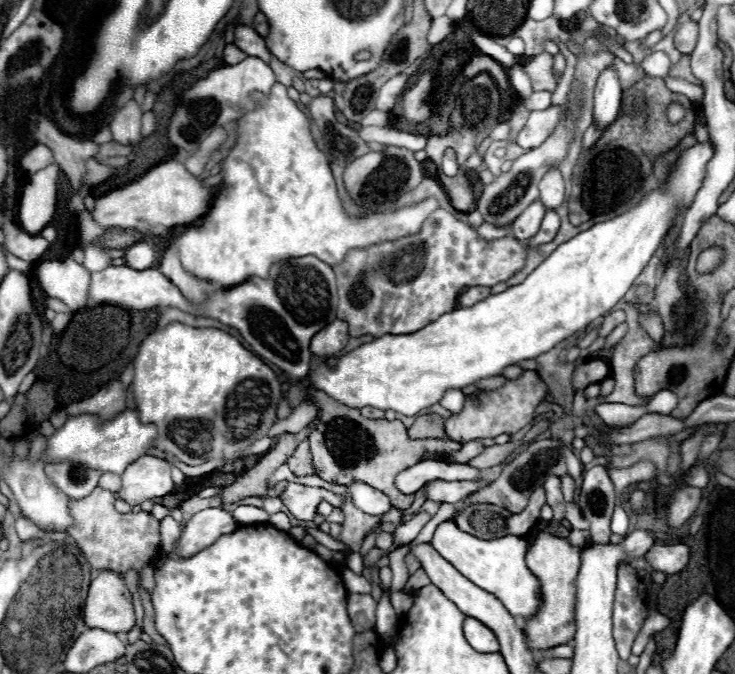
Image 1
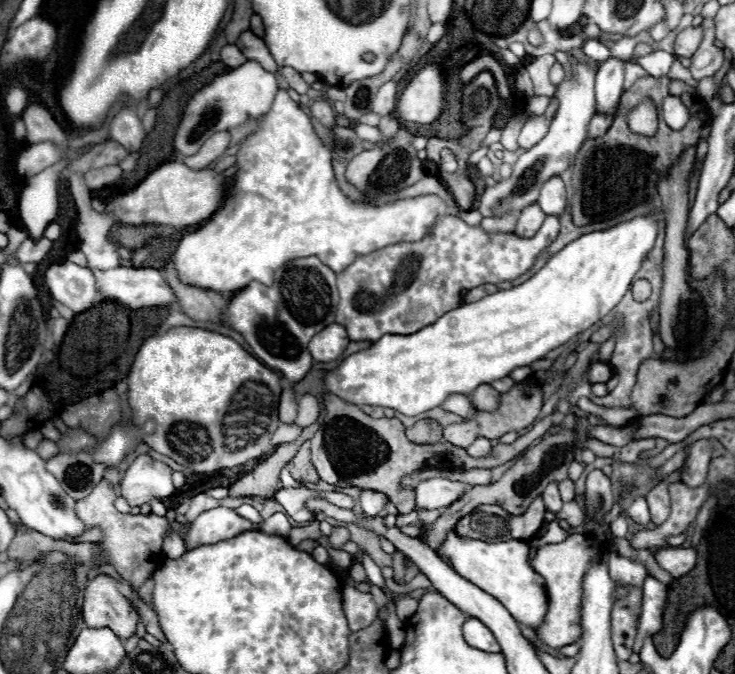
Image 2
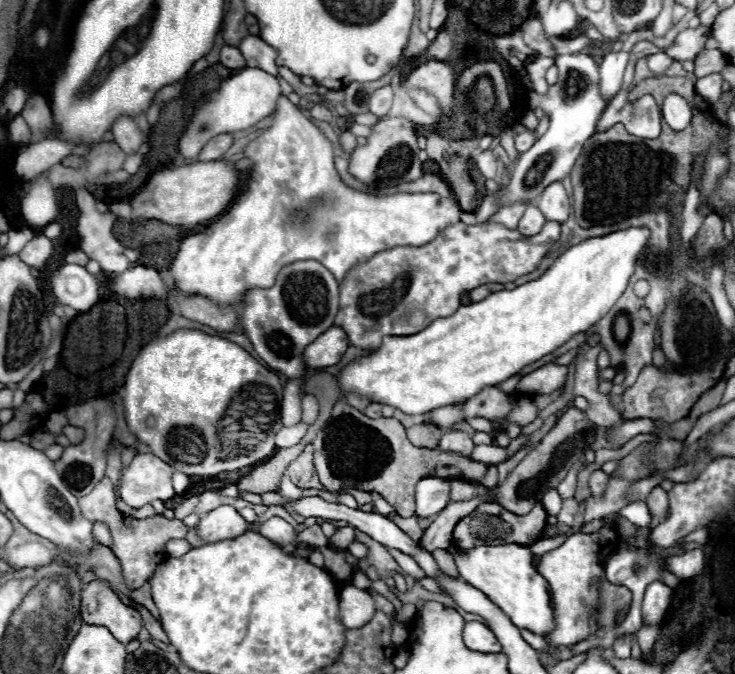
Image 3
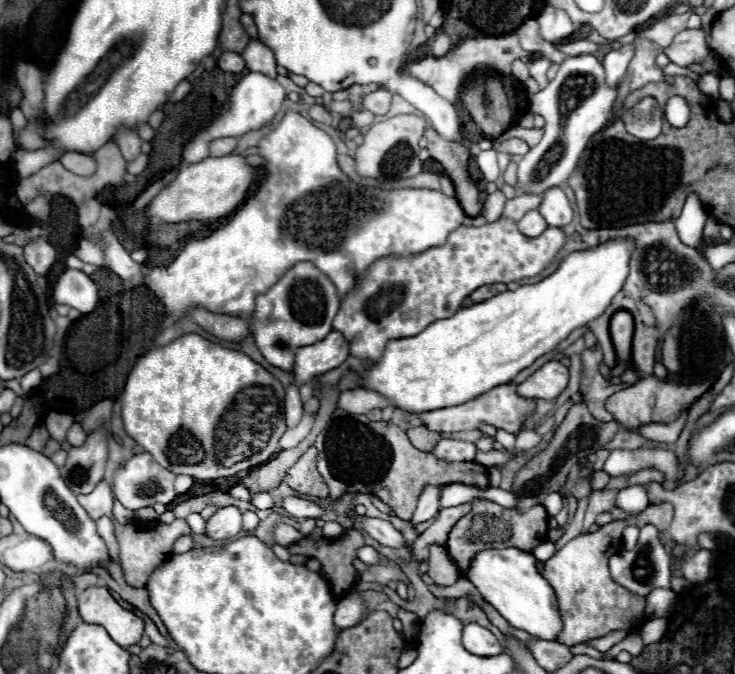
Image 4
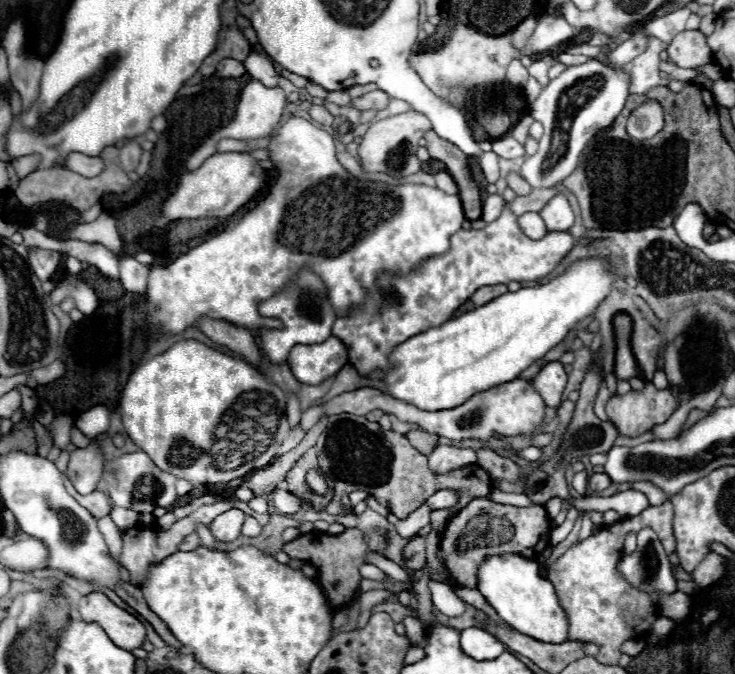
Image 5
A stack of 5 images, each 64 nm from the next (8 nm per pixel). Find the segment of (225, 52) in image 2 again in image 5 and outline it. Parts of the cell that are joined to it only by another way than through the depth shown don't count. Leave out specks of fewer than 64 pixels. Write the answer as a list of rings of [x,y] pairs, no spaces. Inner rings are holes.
[[[224,58],[224,60],[220,60],[220,64],[216,66],[216,76],[218,76],[218,78],[238,78],[238,76],[242,76],[244,72],[246,72],[244,64],[238,62],[238,60],[234,60],[234,58]]]

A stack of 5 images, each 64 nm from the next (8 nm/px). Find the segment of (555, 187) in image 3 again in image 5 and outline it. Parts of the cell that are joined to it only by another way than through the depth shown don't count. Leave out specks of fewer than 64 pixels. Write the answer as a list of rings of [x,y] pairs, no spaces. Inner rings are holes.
[[[556,194],[548,200],[548,204],[540,210],[548,230],[562,230],[566,232],[574,224],[574,212],[564,194]]]

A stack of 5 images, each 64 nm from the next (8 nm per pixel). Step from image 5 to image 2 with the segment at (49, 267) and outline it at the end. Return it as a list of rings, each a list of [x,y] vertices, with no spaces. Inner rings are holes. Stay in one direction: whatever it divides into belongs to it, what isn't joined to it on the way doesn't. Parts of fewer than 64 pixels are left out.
[[[26,238],[18,250],[14,252],[14,258],[18,258],[20,262],[42,262],[44,256],[48,254],[48,250],[52,248],[52,242],[50,240],[32,240],[32,238]]]

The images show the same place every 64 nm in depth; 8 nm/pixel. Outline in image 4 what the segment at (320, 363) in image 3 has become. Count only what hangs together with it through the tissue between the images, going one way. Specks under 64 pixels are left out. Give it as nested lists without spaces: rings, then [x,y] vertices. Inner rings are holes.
[[[332,330],[324,340],[302,346],[296,350],[296,364],[294,364],[294,378],[296,384],[306,384],[316,376],[340,366],[348,356],[348,342],[346,338]]]

